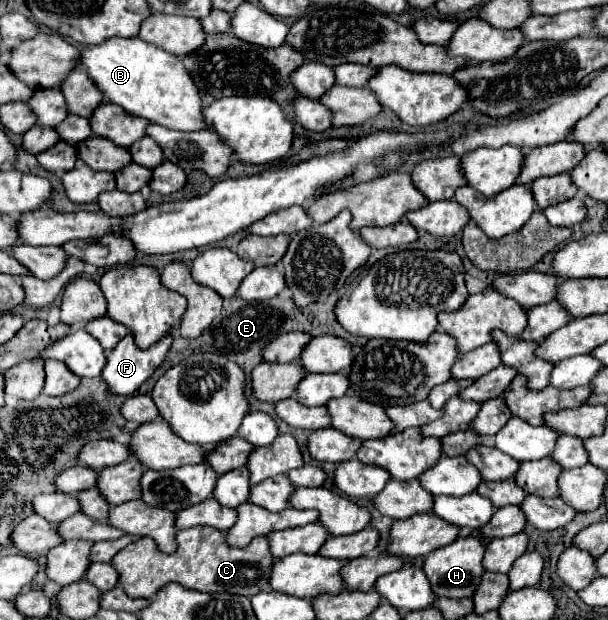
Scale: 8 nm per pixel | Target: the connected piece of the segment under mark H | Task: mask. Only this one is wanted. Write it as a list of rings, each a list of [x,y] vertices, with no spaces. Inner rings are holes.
[[[460,537],[454,543],[432,551],[424,561],[424,571],[432,583],[434,593],[438,597],[448,597],[448,599],[472,597],[484,575],[482,557],[484,557],[484,541],[478,537]]]

